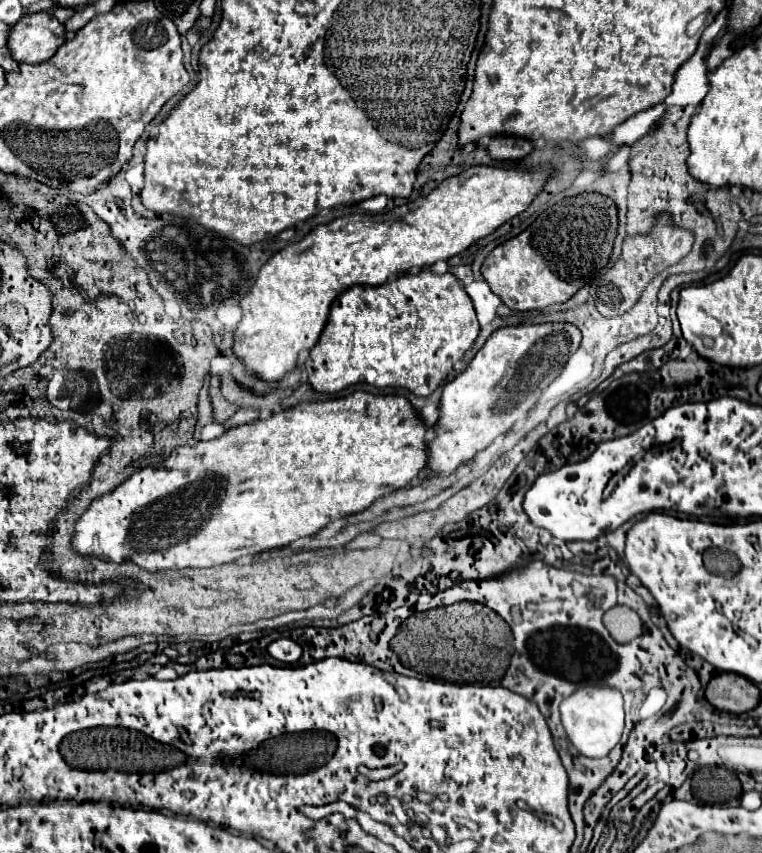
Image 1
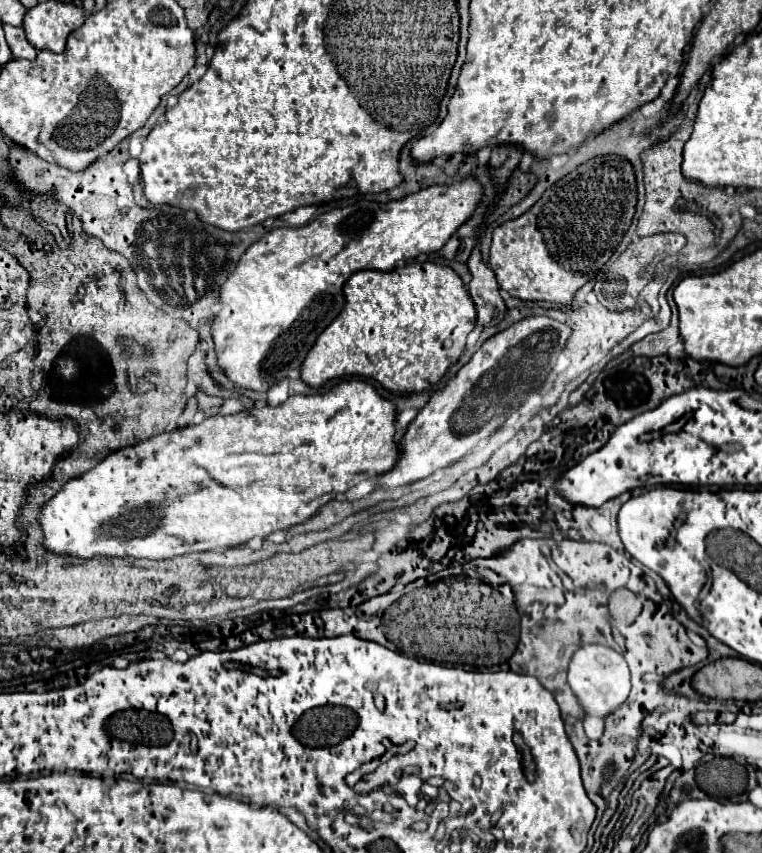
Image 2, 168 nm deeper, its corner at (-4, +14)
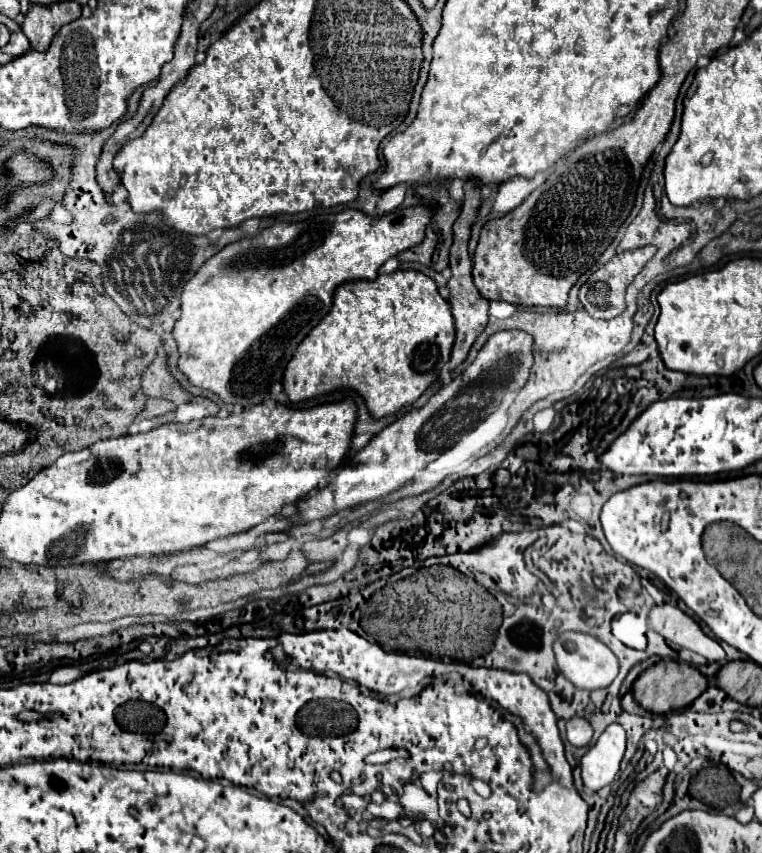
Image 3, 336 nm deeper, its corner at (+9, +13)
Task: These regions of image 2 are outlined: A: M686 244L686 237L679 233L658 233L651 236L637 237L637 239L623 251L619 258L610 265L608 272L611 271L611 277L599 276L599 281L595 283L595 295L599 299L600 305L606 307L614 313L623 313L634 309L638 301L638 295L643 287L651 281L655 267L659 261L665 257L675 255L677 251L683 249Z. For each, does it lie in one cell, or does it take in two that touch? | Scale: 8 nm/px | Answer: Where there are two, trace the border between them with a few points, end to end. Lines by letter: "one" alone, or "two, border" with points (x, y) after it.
A: one

